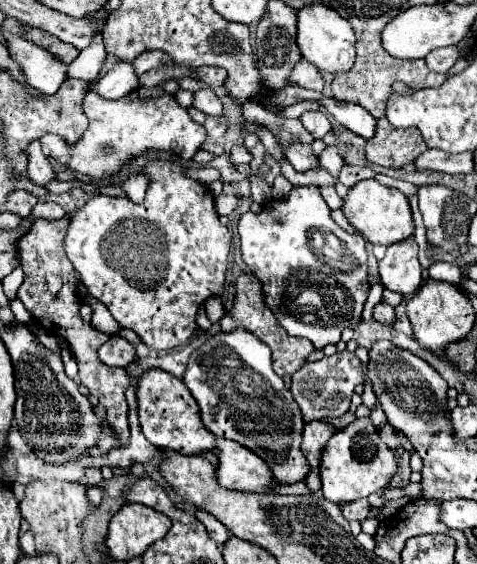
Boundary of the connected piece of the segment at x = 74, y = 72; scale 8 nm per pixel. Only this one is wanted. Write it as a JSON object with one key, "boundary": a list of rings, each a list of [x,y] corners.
{"boundary":[[[93,37],[91,45],[87,47],[87,53],[81,53],[69,67],[67,67],[67,77],[73,79],[83,79],[87,83],[95,81],[99,71],[105,65],[105,47],[103,47],[103,37]]]}

